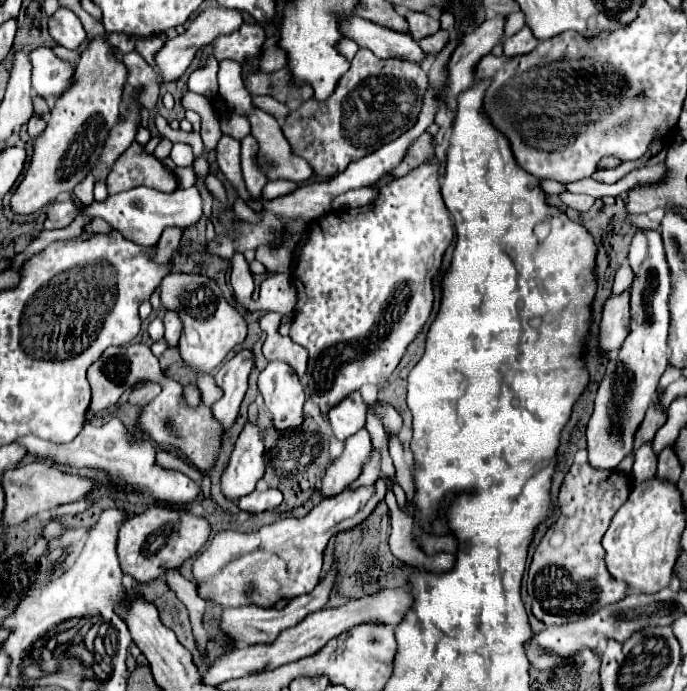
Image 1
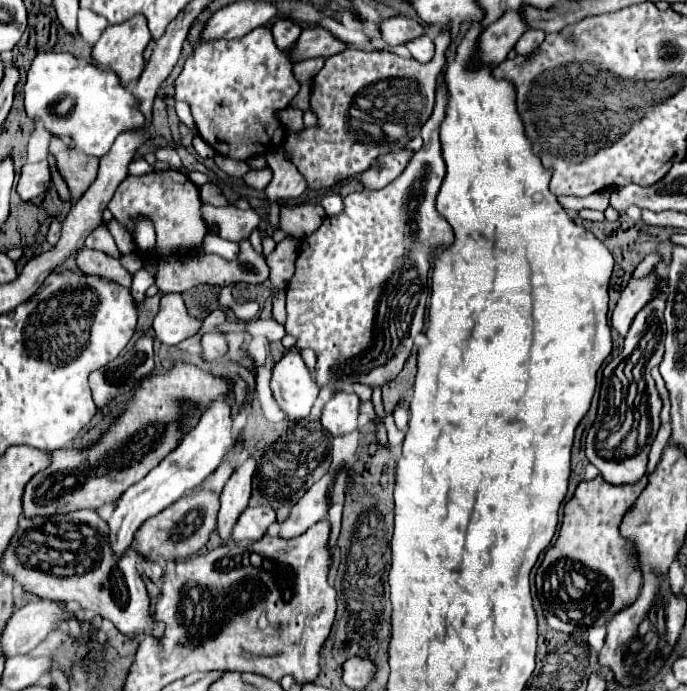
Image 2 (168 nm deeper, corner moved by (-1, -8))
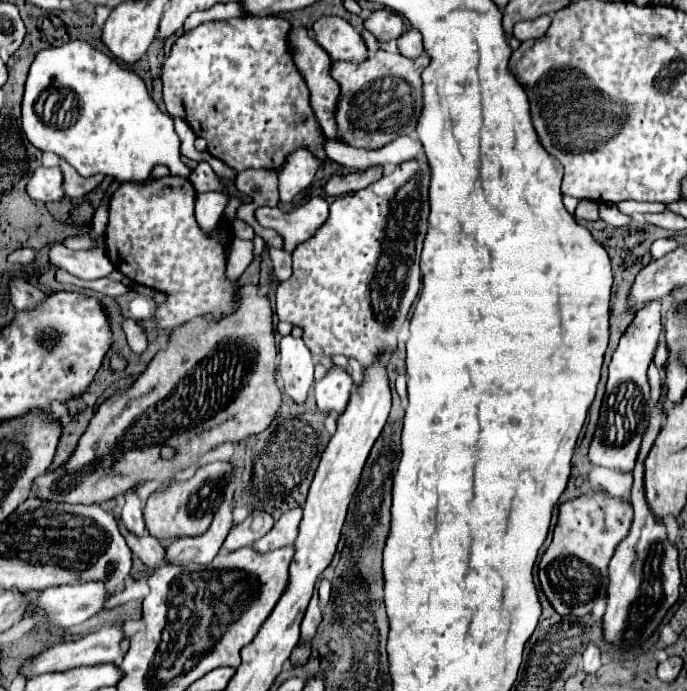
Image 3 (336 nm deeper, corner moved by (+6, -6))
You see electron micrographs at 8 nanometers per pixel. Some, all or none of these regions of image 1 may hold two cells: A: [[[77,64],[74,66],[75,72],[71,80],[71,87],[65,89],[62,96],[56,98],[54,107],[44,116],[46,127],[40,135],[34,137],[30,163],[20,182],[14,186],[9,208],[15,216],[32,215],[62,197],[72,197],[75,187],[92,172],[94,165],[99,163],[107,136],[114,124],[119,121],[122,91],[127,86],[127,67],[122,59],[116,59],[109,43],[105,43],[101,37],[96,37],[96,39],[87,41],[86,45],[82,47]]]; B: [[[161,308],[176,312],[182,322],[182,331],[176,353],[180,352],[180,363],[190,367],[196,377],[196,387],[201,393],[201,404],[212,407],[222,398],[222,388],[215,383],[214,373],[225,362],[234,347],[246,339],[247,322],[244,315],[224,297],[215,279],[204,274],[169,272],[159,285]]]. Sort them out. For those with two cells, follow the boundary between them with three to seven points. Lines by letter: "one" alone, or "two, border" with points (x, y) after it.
A: one
B: one

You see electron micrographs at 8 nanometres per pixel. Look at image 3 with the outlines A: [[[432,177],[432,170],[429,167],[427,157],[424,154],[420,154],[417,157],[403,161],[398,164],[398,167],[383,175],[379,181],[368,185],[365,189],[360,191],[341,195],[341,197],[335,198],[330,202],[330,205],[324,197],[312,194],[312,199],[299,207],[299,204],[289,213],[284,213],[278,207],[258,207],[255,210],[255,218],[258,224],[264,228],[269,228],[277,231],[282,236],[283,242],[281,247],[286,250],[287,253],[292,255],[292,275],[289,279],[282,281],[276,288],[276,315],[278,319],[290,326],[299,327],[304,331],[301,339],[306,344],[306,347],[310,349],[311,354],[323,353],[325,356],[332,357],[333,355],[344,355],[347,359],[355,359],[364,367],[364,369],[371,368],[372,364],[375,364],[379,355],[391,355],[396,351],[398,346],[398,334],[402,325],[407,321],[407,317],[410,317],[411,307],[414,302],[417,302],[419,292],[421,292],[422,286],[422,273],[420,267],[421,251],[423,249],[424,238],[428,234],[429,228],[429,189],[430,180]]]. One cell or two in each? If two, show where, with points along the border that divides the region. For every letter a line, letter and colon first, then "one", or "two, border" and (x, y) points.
A: two, border (329, 205), (328, 214), (323, 222), (291, 254)

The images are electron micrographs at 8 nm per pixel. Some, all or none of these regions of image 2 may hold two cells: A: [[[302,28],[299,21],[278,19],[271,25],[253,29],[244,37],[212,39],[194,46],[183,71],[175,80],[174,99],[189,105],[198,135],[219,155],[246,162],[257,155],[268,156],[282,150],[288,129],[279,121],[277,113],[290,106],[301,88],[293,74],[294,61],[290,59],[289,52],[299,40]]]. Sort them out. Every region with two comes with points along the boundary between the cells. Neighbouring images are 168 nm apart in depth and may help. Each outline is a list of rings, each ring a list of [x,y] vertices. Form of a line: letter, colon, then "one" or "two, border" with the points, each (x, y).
A: two, border (271, 25), (271, 34), (274, 42), (288, 53)

